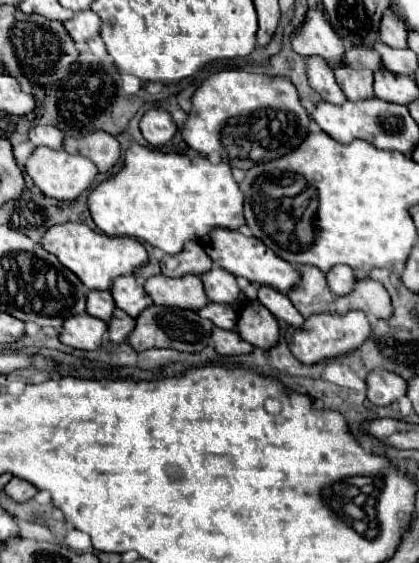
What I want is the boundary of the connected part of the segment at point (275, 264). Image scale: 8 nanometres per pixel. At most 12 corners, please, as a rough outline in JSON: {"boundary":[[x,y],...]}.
{"boundary":[[216,228],[200,244],[216,266],[288,294],[300,272],[262,240]]}

